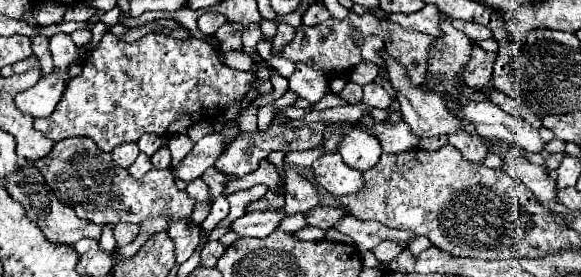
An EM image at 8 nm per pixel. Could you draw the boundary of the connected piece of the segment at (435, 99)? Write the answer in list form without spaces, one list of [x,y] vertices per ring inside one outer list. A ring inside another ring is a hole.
[[[379,50],[379,56],[385,62],[385,70],[387,70],[389,82],[393,86],[393,90],[395,90],[395,100],[399,102],[401,114],[403,114],[409,130],[413,132],[413,136],[417,136],[417,138],[431,138],[431,136],[449,134],[449,132],[455,132],[457,128],[461,128],[461,122],[453,114],[449,114],[449,110],[445,108],[441,96],[437,96],[433,92],[427,92],[421,86],[413,86],[409,76],[407,76],[407,70],[393,56],[389,56],[385,50]]]

